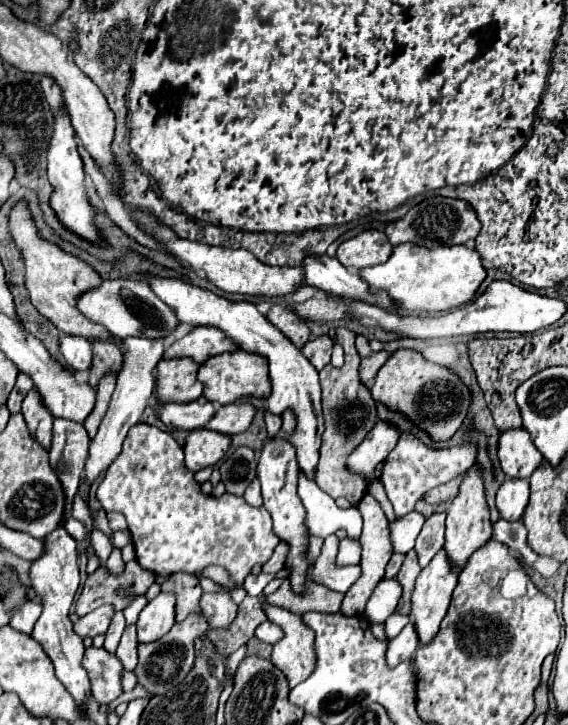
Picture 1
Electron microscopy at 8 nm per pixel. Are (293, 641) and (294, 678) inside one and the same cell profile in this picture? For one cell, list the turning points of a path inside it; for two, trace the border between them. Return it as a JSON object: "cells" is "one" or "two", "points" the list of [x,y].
{"cells":"one","points":[[289,660]]}

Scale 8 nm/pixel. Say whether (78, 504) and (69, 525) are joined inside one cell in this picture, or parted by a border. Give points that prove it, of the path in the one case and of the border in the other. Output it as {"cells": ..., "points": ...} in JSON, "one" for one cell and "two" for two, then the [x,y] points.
{"cells":"two","points":[[70,516],[85,524],[85,528],[87,528],[87,532],[89,534]]}

